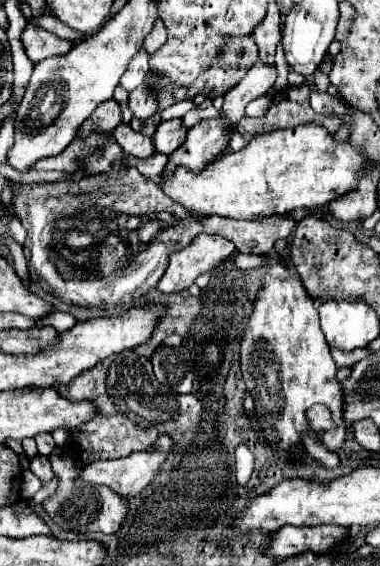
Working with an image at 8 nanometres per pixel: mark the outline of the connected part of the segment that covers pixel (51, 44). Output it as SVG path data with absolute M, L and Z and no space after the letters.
M29 20L27 28L21 32L19 38L21 38L25 54L29 56L31 62L45 60L51 56L61 56L61 54L69 52L69 48L73 46L69 40L63 40L63 38L55 36L53 32L41 28L35 20Z

